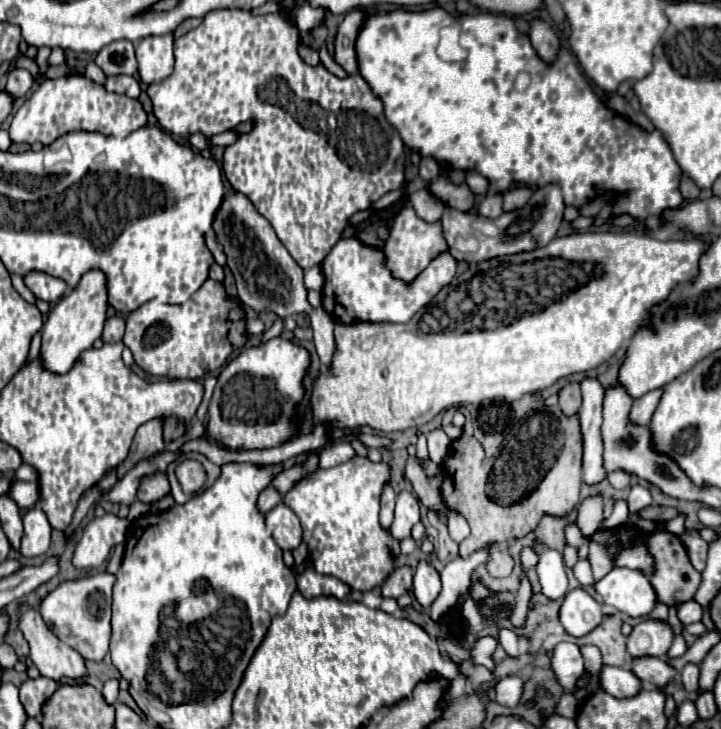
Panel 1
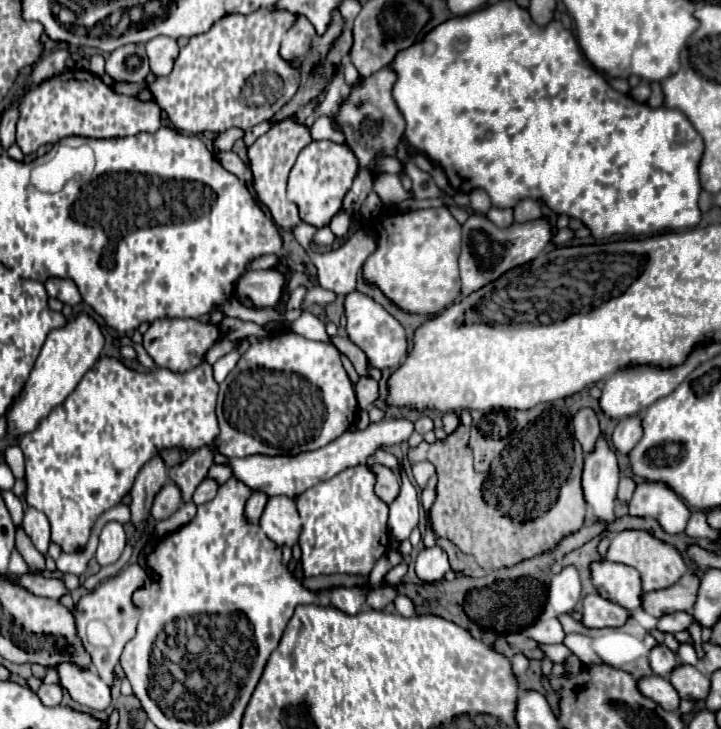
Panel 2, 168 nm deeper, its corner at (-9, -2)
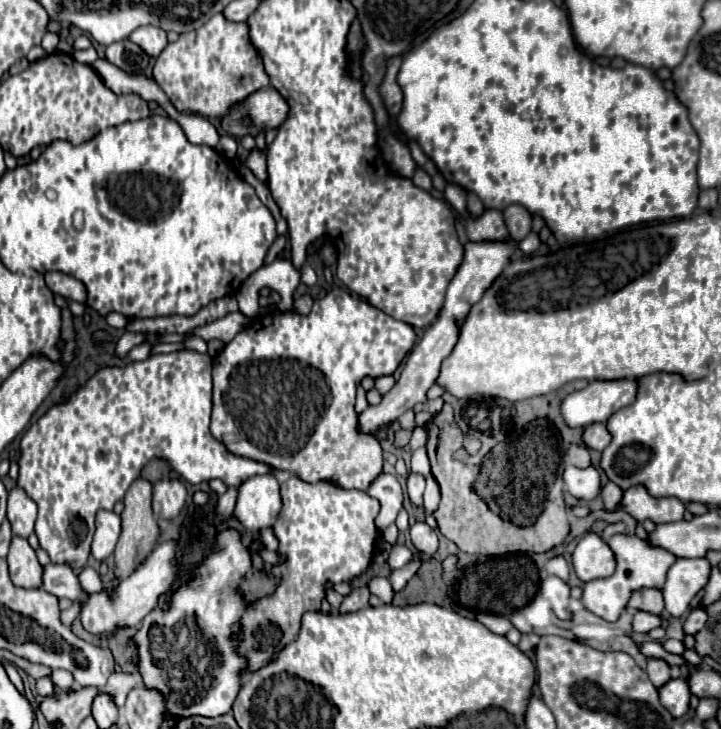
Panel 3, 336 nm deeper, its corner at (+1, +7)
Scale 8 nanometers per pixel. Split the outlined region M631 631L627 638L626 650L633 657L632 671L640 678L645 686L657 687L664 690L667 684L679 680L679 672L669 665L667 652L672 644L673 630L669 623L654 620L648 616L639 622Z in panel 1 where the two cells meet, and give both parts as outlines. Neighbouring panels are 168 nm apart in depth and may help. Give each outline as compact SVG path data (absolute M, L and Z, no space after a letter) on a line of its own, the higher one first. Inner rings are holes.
M648 616L639 622L627 638L627 653L635 658L666 657L673 640L669 623Z
M643 657L632 660L632 671L645 686L664 690L667 684L679 680L679 672L669 665L666 657Z

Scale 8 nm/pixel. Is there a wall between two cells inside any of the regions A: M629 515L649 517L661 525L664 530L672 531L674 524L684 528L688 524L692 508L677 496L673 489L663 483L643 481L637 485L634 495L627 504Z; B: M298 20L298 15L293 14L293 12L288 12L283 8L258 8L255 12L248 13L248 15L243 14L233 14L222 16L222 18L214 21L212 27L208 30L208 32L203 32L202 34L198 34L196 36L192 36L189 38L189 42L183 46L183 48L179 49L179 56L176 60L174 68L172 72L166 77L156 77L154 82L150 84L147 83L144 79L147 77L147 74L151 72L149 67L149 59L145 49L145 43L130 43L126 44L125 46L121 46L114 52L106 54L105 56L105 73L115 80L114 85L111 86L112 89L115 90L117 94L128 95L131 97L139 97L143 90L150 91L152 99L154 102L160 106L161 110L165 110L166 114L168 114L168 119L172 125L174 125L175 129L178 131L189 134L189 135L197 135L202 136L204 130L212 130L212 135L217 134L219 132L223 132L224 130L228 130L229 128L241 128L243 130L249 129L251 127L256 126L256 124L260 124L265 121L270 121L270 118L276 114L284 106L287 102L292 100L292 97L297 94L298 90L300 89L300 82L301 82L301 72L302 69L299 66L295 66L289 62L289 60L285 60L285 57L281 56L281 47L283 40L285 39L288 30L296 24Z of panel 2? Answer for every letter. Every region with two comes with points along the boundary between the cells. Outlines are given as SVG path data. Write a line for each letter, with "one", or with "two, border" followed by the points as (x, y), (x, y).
A: one
B: two, border (115, 81), (130, 81), (144, 82)

